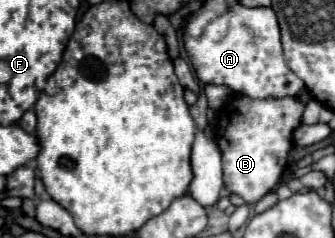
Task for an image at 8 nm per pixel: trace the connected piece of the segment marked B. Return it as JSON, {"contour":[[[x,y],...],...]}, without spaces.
{"contour":[[[232,96],[230,102],[218,110],[216,144],[222,152],[224,186],[230,194],[242,196],[248,204],[256,204],[280,180],[288,166],[288,152],[292,148],[292,130],[302,122],[304,104],[298,98],[248,98]]]}

